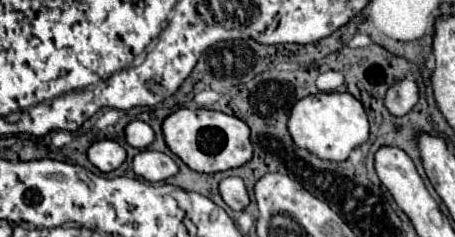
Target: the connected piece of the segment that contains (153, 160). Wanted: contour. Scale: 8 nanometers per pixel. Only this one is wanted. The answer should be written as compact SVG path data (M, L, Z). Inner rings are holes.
M152 149L140 151L132 159L132 169L136 175L140 175L152 183L166 181L168 177L178 173L178 167L172 161L172 157L168 157L166 153L160 153L160 151L152 151Z

